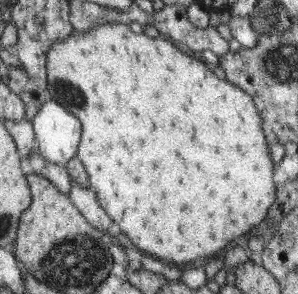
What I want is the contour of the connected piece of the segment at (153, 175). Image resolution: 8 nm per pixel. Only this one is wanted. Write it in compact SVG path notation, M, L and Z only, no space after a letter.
M109 19L100 23L88 33L74 31L66 40L55 42L47 58L47 89L49 98L59 102L73 112L83 125L78 158L87 173L88 183L97 193L97 199L107 215L119 225L119 229L143 251L167 259L170 264L183 264L197 261L201 257L217 255L221 249L231 245L231 241L246 236L253 226L257 227L274 209L277 190L273 182L275 163L271 160L269 143L264 133L264 123L253 98L231 82L217 77L205 64L193 58L163 37L152 38L145 33L133 33L123 20Z

